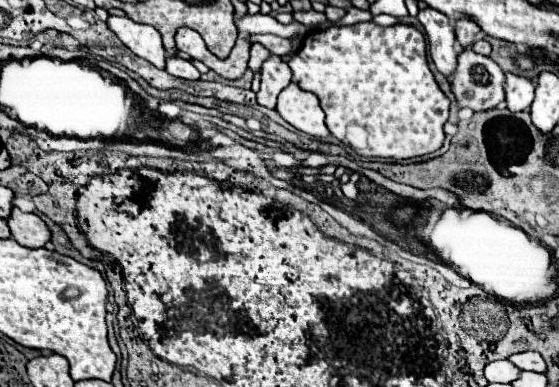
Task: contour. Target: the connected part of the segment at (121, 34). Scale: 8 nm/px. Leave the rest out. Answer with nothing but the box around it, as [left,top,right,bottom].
[106,16,166,68]

